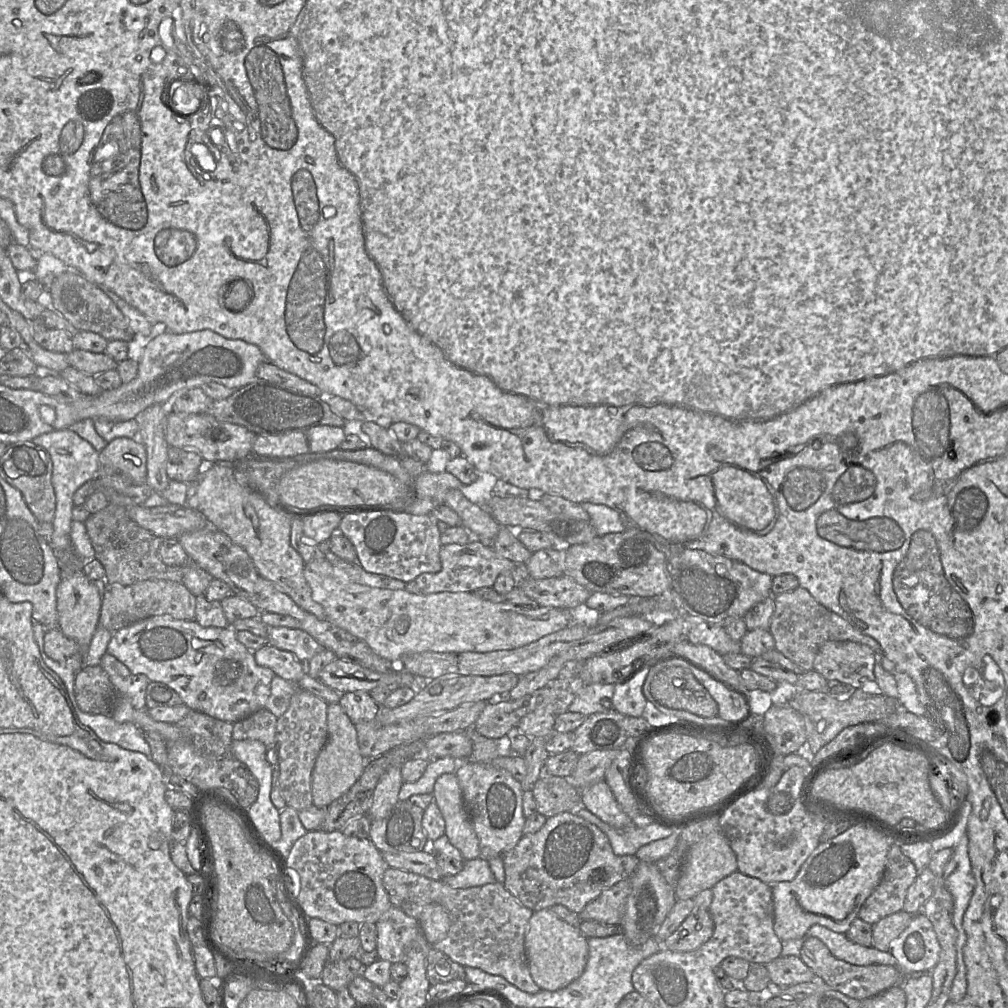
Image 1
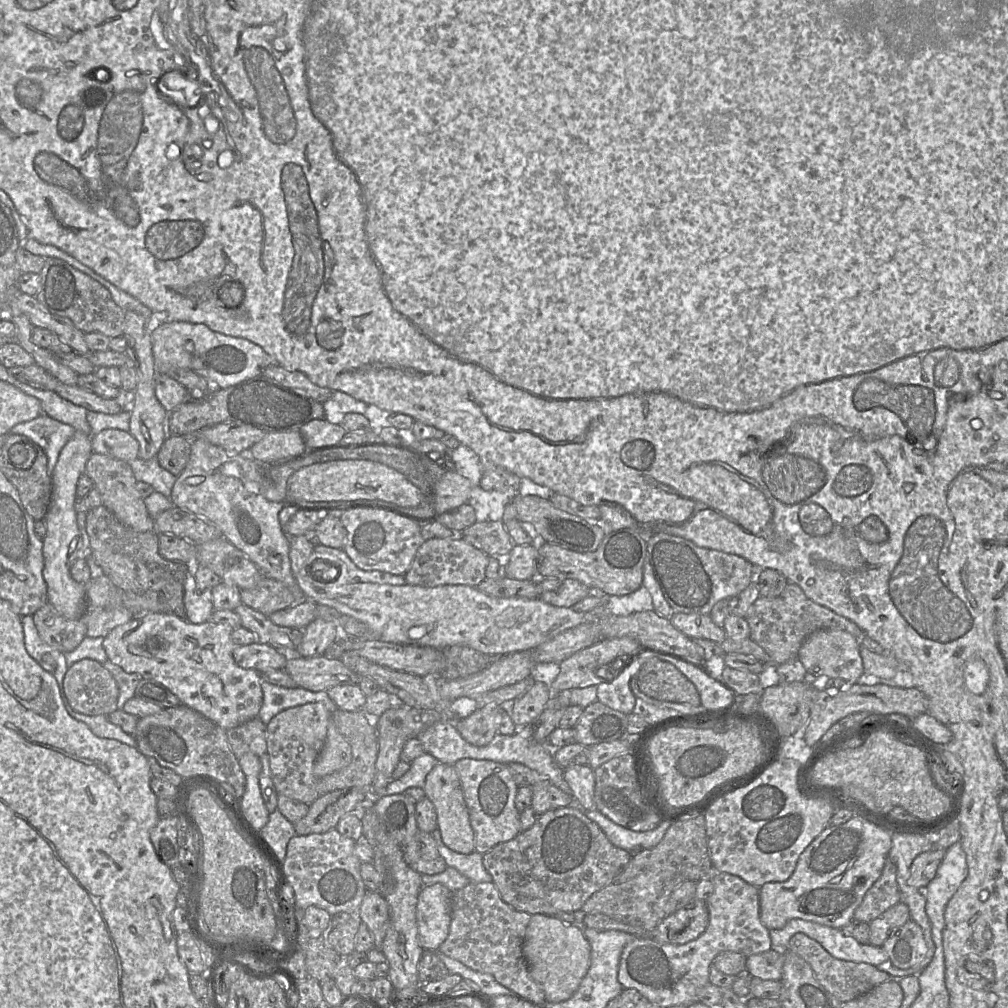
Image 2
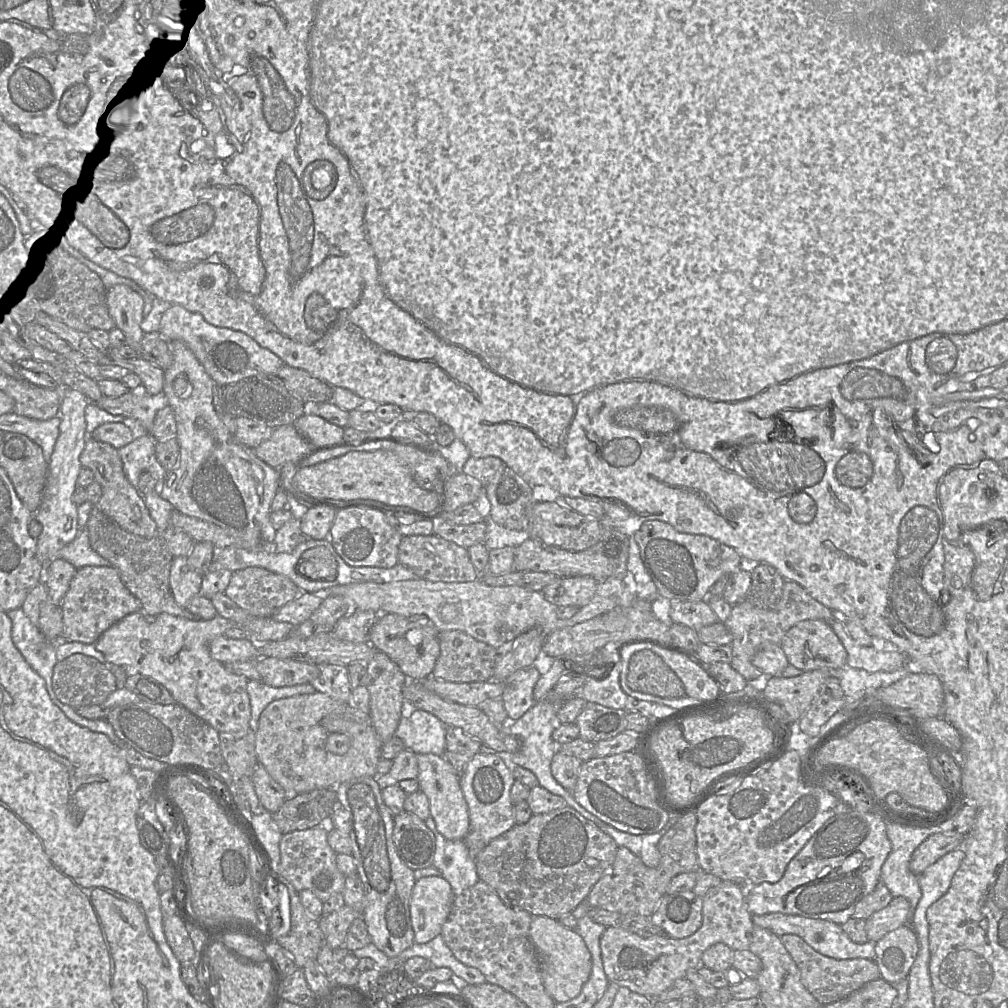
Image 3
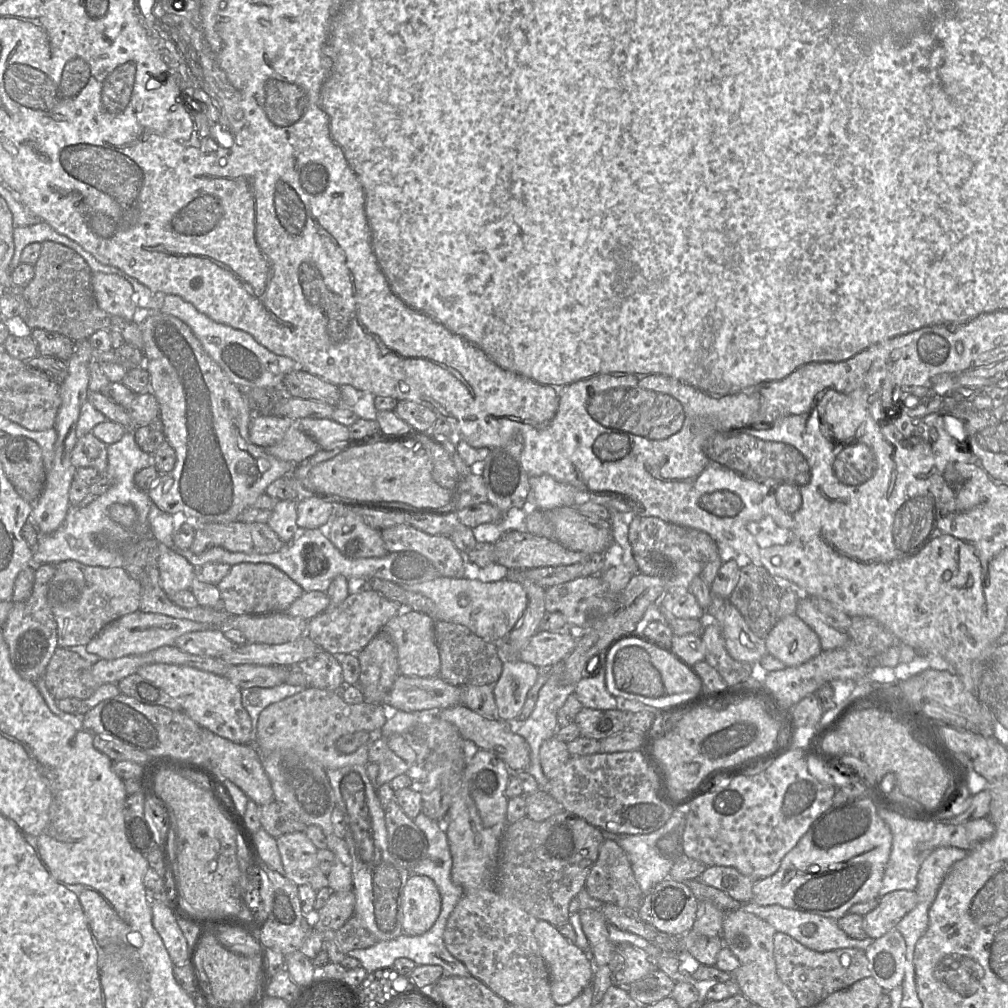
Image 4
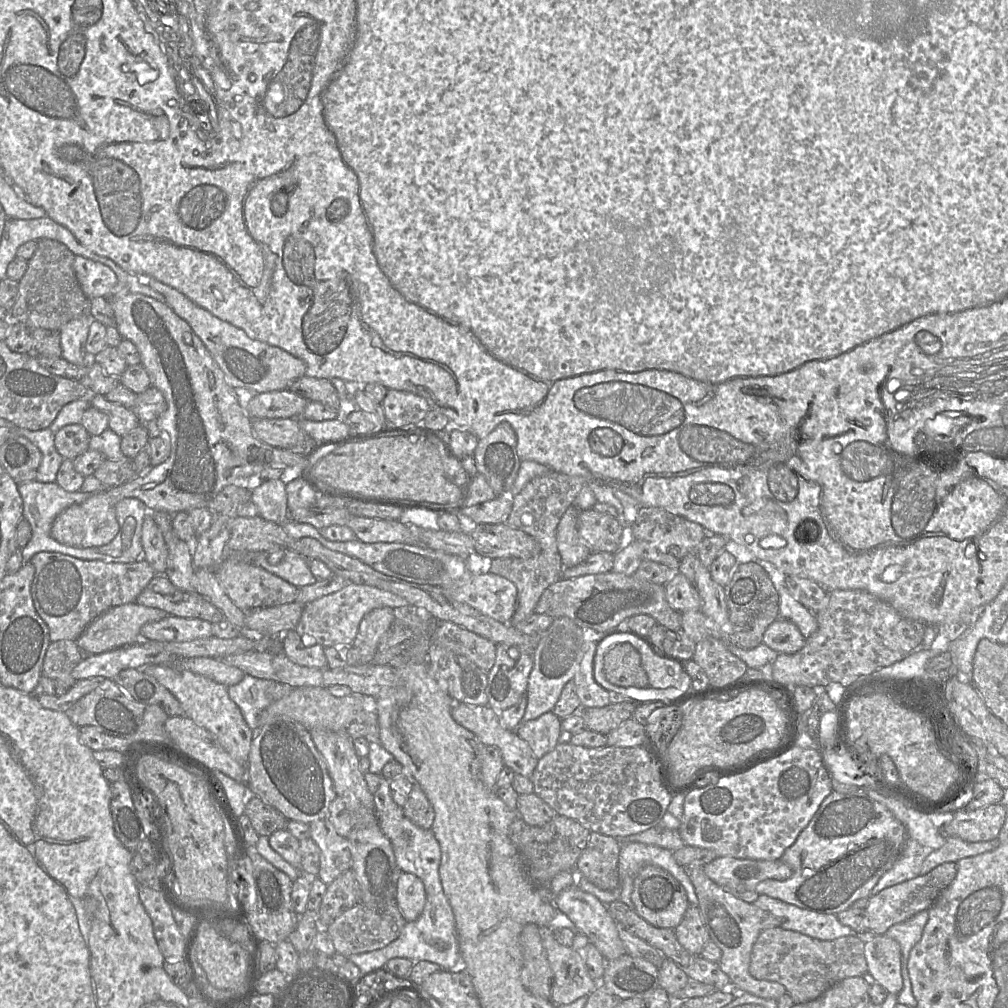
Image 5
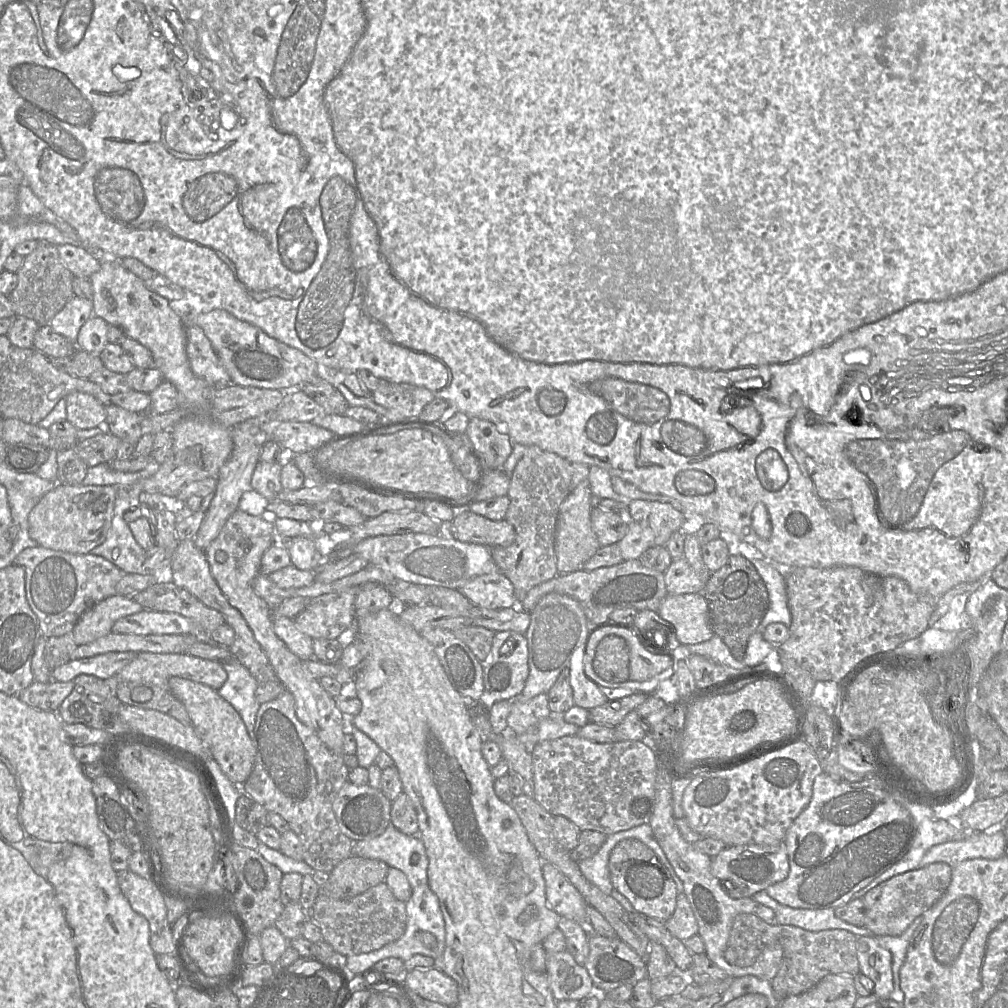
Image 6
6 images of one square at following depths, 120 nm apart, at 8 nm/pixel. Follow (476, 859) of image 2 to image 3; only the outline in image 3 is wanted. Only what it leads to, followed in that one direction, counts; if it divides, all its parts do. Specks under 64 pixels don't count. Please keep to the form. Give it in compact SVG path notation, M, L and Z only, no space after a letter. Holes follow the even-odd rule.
M431 816L425 819L424 823L435 836L432 866L438 869L441 876L449 882L454 896L458 896L480 880L476 860L469 855L463 840L445 838L437 830Z

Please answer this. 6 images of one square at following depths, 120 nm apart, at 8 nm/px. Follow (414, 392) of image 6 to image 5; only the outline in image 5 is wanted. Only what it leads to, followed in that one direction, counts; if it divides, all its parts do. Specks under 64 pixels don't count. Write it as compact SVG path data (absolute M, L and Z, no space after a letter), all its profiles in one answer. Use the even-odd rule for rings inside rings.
M388 389L382 402L386 416L386 426L422 426L429 410L425 398L408 391Z

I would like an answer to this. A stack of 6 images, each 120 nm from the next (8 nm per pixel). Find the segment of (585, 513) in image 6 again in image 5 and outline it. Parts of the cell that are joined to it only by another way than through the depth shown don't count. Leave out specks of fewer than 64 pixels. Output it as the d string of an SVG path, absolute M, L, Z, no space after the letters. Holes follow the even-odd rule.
M573 504L563 514L557 526L557 547L563 568L576 566L592 553L581 541L577 531L577 518L580 510Z

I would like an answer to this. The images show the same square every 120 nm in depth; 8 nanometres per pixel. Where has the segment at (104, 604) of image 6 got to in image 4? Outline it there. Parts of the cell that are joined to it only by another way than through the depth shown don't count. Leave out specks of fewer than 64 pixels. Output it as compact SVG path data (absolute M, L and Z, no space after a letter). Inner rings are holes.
M140 610L127 614L103 628L86 646L91 654L101 659L117 659L143 654L162 646L174 646L178 637L189 632L204 631L212 625L184 618L175 618L159 613L144 613Z

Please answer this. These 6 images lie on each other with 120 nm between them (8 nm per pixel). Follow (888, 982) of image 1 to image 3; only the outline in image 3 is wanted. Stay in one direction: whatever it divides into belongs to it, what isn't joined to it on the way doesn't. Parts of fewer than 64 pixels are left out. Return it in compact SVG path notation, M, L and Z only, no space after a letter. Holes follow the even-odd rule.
M794 934L780 936L780 941L794 960L804 987L821 1005L831 1004L847 998L868 982L881 978L874 960L865 958L835 959L815 951L801 937Z

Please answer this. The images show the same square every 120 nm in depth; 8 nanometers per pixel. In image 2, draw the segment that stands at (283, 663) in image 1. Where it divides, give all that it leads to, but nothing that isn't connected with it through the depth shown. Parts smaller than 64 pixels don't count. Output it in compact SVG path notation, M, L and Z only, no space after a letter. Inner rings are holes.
M259 642L236 645L232 655L238 666L258 672L268 669L283 670L288 660L285 652L279 652L275 647Z

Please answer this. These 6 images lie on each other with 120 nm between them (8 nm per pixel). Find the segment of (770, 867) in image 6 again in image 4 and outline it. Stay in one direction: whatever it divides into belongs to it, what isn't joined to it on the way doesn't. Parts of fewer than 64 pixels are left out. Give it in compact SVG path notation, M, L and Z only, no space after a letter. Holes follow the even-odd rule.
M727 866L706 867L699 880L727 893L742 904L751 901L752 887L757 881L740 873L737 869Z

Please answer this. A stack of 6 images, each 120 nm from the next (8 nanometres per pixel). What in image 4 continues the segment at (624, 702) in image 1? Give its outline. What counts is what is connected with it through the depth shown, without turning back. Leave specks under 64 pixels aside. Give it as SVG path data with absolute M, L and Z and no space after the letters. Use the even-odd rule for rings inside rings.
M603 672L596 676L583 677L574 685L573 694L582 707L609 710L617 706L616 698L607 690Z

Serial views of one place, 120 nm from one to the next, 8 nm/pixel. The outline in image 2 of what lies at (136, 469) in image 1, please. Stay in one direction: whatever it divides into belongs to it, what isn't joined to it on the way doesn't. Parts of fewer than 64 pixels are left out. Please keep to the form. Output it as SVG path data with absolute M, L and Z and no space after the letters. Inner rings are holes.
M105 429L91 436L91 446L94 453L127 463L139 457L139 443L129 431Z

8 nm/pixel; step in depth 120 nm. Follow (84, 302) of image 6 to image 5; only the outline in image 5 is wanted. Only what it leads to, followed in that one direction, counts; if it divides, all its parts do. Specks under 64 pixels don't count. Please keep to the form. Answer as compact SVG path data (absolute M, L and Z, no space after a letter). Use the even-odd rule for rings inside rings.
M81 316L66 323L59 330L62 357L79 367L88 367L92 357L85 349L92 316Z

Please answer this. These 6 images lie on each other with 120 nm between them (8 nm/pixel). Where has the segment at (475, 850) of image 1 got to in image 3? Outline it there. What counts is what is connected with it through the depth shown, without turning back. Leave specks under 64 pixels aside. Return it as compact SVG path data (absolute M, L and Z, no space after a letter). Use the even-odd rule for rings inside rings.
M417 754L420 790L427 796L430 805L430 816L437 830L449 840L463 840L470 831L470 820L467 803L460 785L460 777L453 766L442 756L435 754Z

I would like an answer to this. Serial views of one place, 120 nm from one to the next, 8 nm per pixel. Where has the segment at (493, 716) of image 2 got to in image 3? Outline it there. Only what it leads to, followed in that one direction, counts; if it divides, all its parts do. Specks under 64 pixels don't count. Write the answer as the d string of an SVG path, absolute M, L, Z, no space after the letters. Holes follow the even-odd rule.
M446 726L446 747L442 757L453 766L457 775L461 777L467 763L479 752L482 744L465 734L461 728Z

